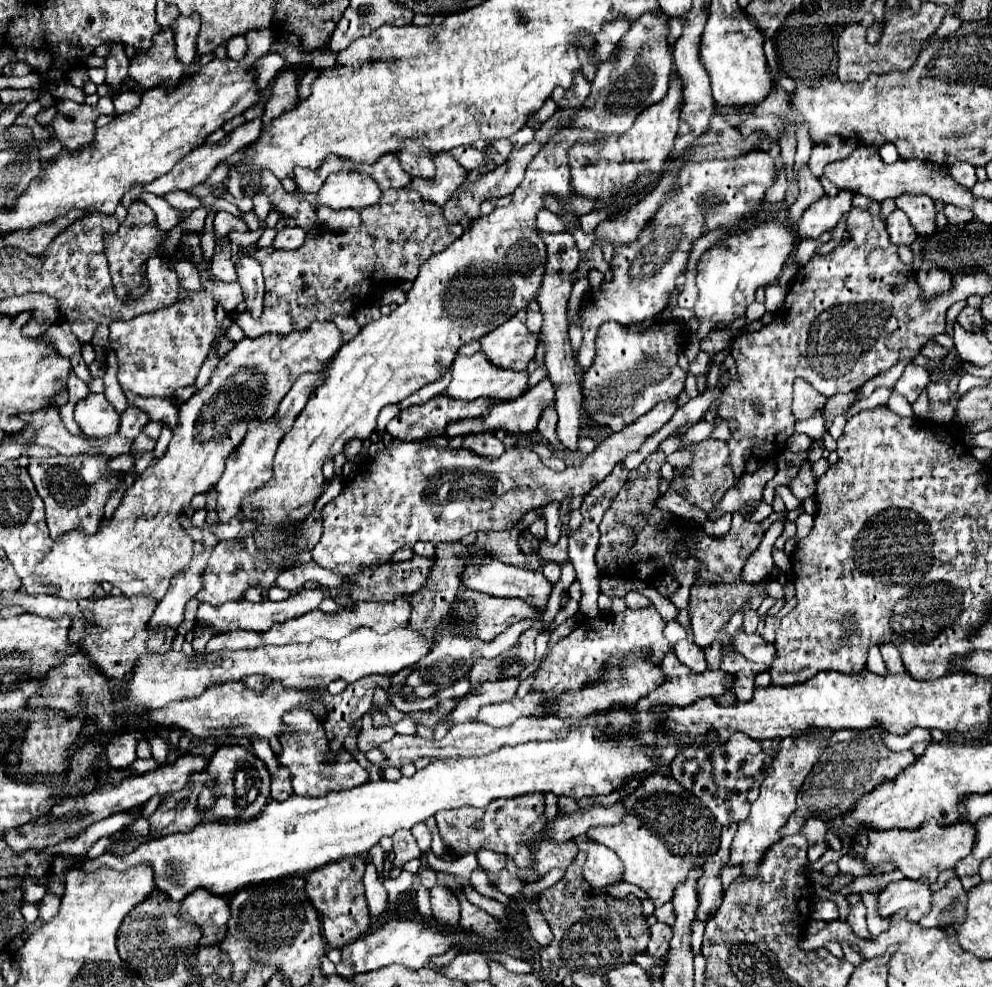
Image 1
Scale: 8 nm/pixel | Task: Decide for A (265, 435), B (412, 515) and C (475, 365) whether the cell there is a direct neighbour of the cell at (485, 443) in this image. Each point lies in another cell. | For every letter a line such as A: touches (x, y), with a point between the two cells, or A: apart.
A: apart
B: touches (482, 455)
C: apart

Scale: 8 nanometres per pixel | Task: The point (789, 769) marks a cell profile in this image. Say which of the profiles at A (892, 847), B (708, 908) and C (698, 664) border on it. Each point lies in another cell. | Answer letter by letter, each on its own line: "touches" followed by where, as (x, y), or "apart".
A: apart
B: touches (728, 852)
C: apart

